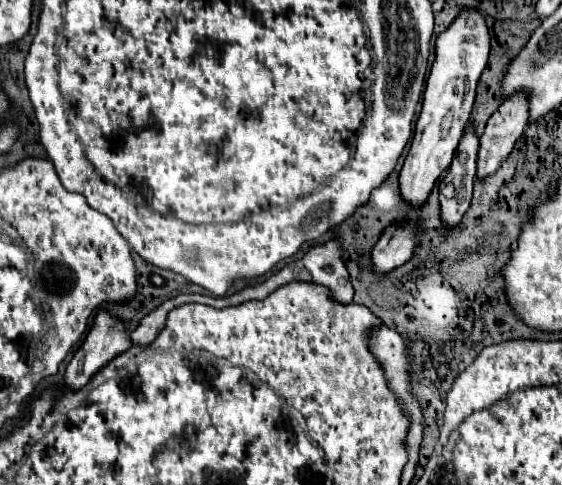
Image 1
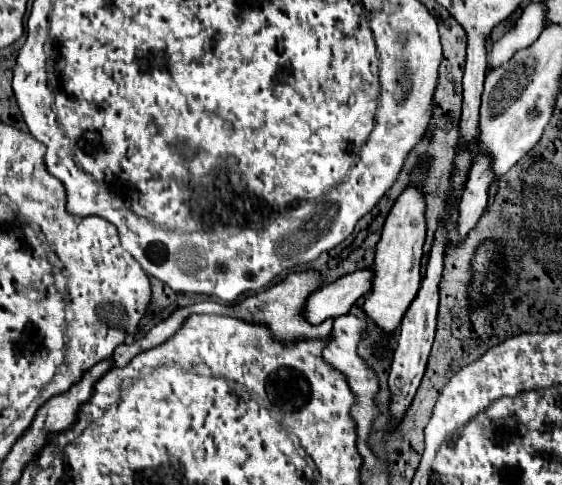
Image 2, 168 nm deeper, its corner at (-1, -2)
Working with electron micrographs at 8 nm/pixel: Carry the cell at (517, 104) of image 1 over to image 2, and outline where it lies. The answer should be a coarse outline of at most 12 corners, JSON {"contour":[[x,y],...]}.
{"contour":[[471,169],[457,201],[459,241],[487,205],[493,177]]}

